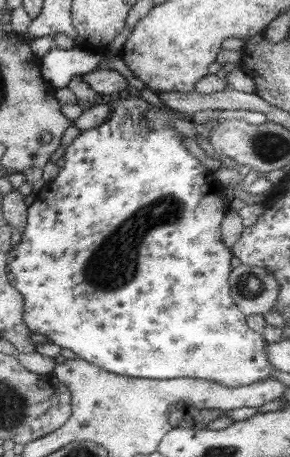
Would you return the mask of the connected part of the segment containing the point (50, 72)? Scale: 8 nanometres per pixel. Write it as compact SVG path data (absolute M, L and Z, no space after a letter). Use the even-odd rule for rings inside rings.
M54 46L39 60L41 78L56 89L66 87L73 76L81 76L102 67L103 56L81 51L77 47L61 50Z

